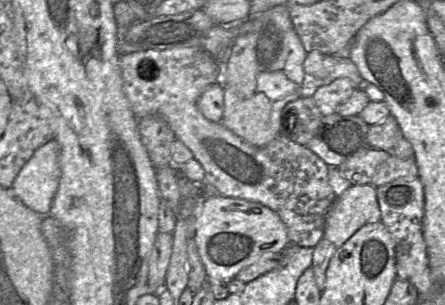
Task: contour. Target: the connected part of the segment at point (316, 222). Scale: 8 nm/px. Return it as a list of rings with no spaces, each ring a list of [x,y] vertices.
[[[183,47],[170,50],[148,50],[119,56],[123,91],[135,116],[148,115],[163,118],[180,140],[191,151],[193,159],[204,169],[205,186],[224,197],[239,198],[260,203],[273,210],[287,229],[291,244],[316,247],[323,238],[326,215],[337,198],[328,182],[329,166],[306,146],[280,134],[269,144],[257,147],[227,129],[221,122],[208,121],[197,107],[200,95],[222,78],[222,66],[201,47]]]

